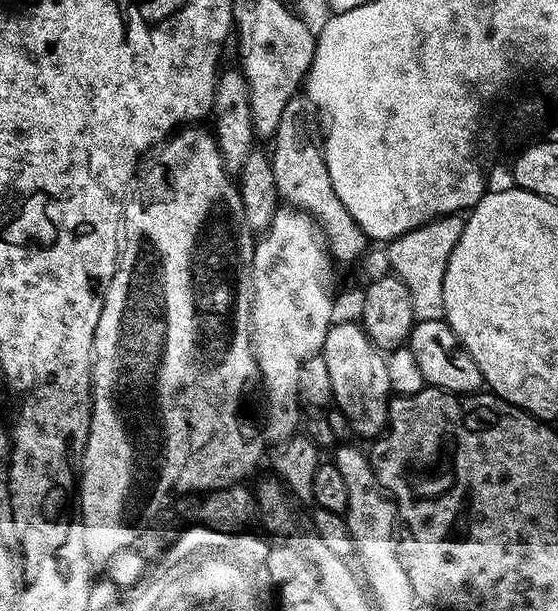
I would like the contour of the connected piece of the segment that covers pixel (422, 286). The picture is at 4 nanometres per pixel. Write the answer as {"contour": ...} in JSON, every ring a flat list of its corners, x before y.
{"contour":[[459,214,441,216,400,238,391,240,385,248,391,272,399,276,410,289,417,323,445,320,442,285,445,283,446,265,449,264,450,255,462,235,464,220]]}

